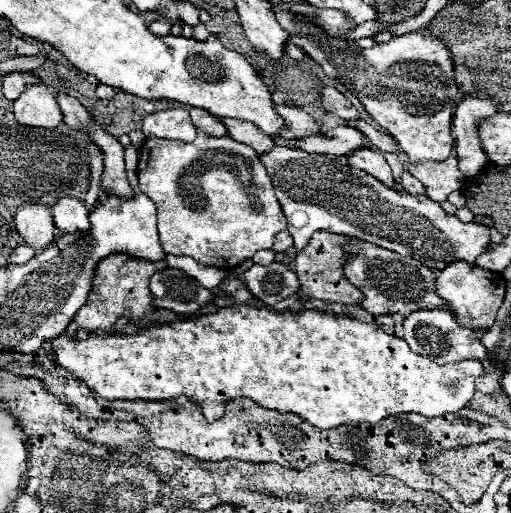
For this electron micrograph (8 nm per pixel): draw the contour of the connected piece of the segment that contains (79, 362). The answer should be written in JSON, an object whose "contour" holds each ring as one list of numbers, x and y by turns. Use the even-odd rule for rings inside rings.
{"contour":[[238,304,238,306,228,306,222,308,216,314,208,314,208,316,198,316,192,320,180,320,174,322,170,326,152,326,148,330,142,330,140,334,134,336,118,336,118,334,90,334,90,336,80,336,80,338,66,338,64,334,60,338,52,340,54,352,56,356,60,356,60,366,68,370,68,374,72,374,76,380,84,382,90,390,94,390,98,396,106,398,106,400,166,400,166,398,178,398,178,396,188,396,192,400,196,400,202,406,202,412,206,416,208,422,214,422,216,418,220,418,224,414,224,402,230,398,252,398,254,402,258,402,264,408,270,410,280,410,280,412,294,412,302,418,306,418,308,422,312,422,316,428,336,428,344,422,356,420,356,422,380,422,386,416,396,416,402,412,418,412,424,416,442,416,448,412,458,412,460,408,464,408,472,396,474,396,474,380,478,376,484,374,484,368,478,360,464,360,458,364,448,364,448,366,438,366,436,362,422,358,420,354,414,354,408,344,392,334,386,334,380,326,376,324,366,324,360,322,356,318,350,316,334,316,334,314,322,314,316,310,308,310,304,314,294,314,294,312,274,312,268,308,252,308,246,304]]}

